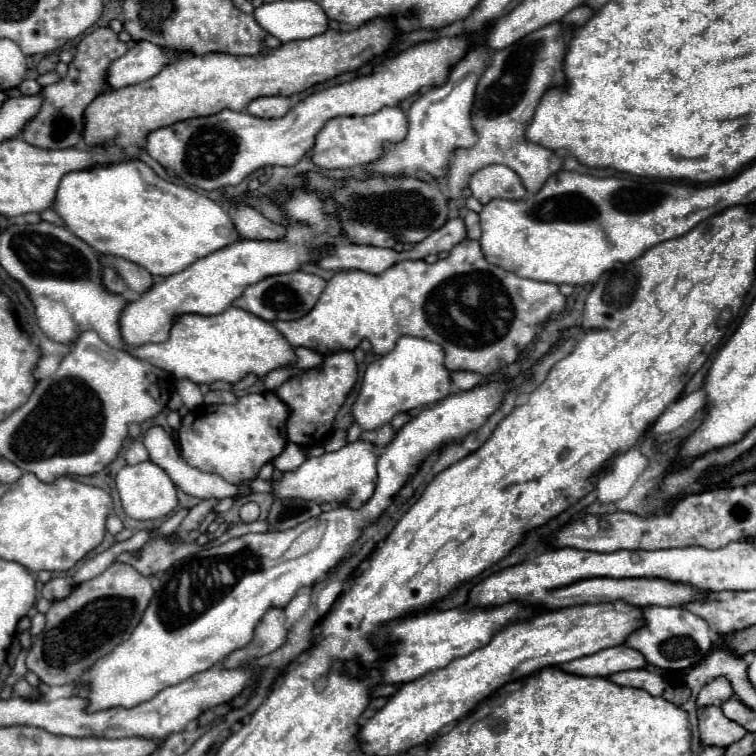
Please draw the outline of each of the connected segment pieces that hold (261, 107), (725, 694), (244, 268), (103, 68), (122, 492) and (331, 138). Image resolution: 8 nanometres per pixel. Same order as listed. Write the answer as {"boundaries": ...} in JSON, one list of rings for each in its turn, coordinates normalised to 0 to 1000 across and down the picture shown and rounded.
{"boundaries":[[[[377,127],[340,130],[327,143],[327,148],[340,156],[372,156],[380,151],[380,146],[382,146],[382,130]]],[[[951,894],[946,897],[943,902],[933,905],[930,913],[925,915],[922,921],[922,931],[925,934],[938,934],[938,931],[946,931],[946,934],[954,934],[959,926],[964,926],[970,921],[970,907],[964,905],[962,897]]],[[[403,246],[390,249],[374,267],[372,267],[372,278],[380,288],[380,302],[377,302],[377,312],[372,317],[313,317],[306,325],[298,325],[266,344],[261,344],[258,349],[253,349],[250,354],[245,354],[242,360],[226,362],[216,370],[210,370],[197,386],[187,389],[184,397],[176,397],[165,405],[163,415],[160,415],[160,442],[163,450],[168,455],[194,455],[194,452],[218,452],[224,447],[224,437],[229,431],[231,418],[237,415],[266,415],[266,418],[282,418],[282,415],[292,415],[298,407],[306,405],[306,399],[319,392],[319,386],[329,378],[337,376],[340,370],[348,370],[351,365],[364,365],[364,362],[382,362],[382,360],[393,360],[401,349],[414,347],[414,339],[419,339],[419,333],[425,333],[425,328],[430,328],[430,323],[435,323],[435,317],[443,315],[454,315],[451,307],[451,296],[448,296],[448,270],[440,259],[427,262],[419,251],[406,251]]],[[[126,37],[115,45],[102,66],[99,77],[91,85],[91,98],[75,111],[57,116],[57,140],[46,159],[41,159],[30,175],[30,185],[52,193],[52,196],[97,196],[110,183],[112,169],[112,143],[136,122],[144,119],[142,111],[142,90],[149,79],[160,77],[171,61],[157,53],[157,48],[147,37]]],[[[200,608],[179,616],[163,616],[152,630],[152,643],[157,648],[157,659],[165,680],[179,688],[208,688],[226,680],[234,672],[231,640],[221,630],[221,624],[208,614],[202,614]]],[[[528,140],[504,143],[488,153],[448,153],[438,156],[417,180],[414,217],[422,222],[464,222],[499,212],[507,204],[507,188],[530,188],[538,177],[538,153]]]]}

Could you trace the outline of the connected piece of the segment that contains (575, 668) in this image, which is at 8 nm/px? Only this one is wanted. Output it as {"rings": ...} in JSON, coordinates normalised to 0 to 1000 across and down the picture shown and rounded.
{"rings":[[[819,852],[811,857],[800,857],[795,862],[747,876],[739,884],[745,889],[761,892],[761,894],[806,894],[813,889],[843,886],[851,881],[853,881],[853,870],[848,868],[848,862],[843,862],[827,852]]]}

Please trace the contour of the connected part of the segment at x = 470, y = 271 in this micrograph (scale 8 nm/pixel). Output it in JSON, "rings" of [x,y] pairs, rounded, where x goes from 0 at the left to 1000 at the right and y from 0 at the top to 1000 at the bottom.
{"rings":[[[612,317],[607,320],[591,341],[565,349],[562,344],[536,344],[507,362],[496,365],[478,357],[446,360],[425,386],[419,402],[409,415],[396,423],[361,423],[358,429],[377,444],[385,458],[403,458],[433,471],[446,463],[467,463],[480,447],[493,455],[496,468],[512,468],[522,460],[530,442],[544,442],[552,447],[570,450],[589,463],[591,489],[623,489],[636,497],[649,497],[660,487],[679,481],[710,442],[710,434],[731,415],[747,407],[747,392],[734,376],[718,376],[710,370],[687,368],[660,352],[647,349],[634,333],[634,320]]]}

